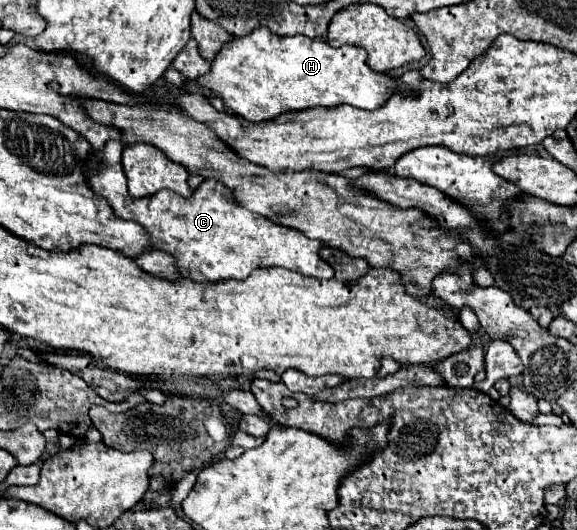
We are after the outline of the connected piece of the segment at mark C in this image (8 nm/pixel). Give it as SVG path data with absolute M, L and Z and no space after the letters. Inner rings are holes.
M109 141L105 149L93 151L87 159L87 179L95 193L109 199L117 217L137 221L149 235L151 247L175 257L181 275L197 283L217 283L225 279L247 279L253 269L283 267L317 279L331 279L333 267L319 257L321 241L305 237L301 231L273 223L271 219L251 213L233 201L233 191L219 181L203 181L189 199L159 191L151 197L135 199L127 193L127 177L121 169L123 143Z

